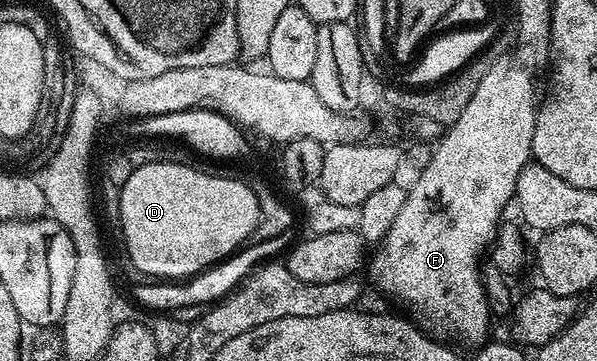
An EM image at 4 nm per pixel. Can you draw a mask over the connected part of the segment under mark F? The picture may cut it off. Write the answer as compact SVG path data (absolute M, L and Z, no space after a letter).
M505 57L498 58L487 77L479 81L479 89L475 89L467 109L463 109L460 117L440 136L429 164L422 169L413 188L408 188L403 209L399 209L391 229L374 250L378 251L373 255L369 271L382 296L398 299L419 318L437 327L446 323L459 338L469 343L480 344L486 338L484 335L488 336L491 331L491 312L477 258L484 251L486 254L487 248L497 238L497 228L503 219L501 207L514 202L516 179L533 154L538 110L539 95L537 99L532 73Z

